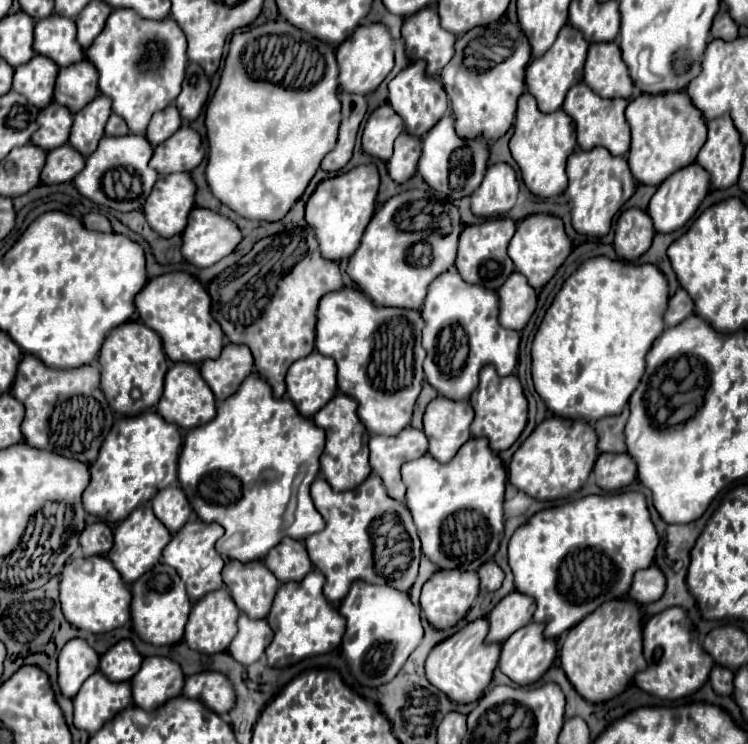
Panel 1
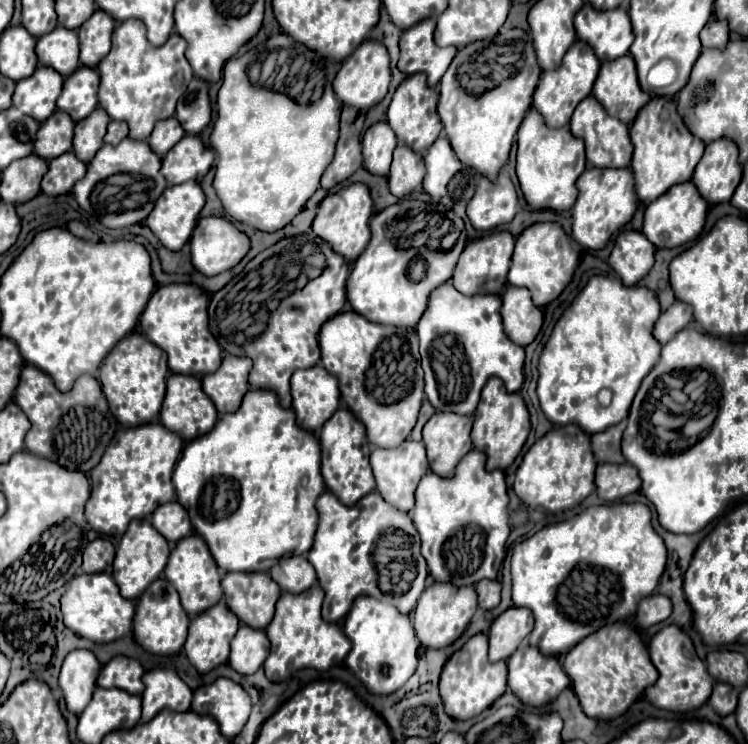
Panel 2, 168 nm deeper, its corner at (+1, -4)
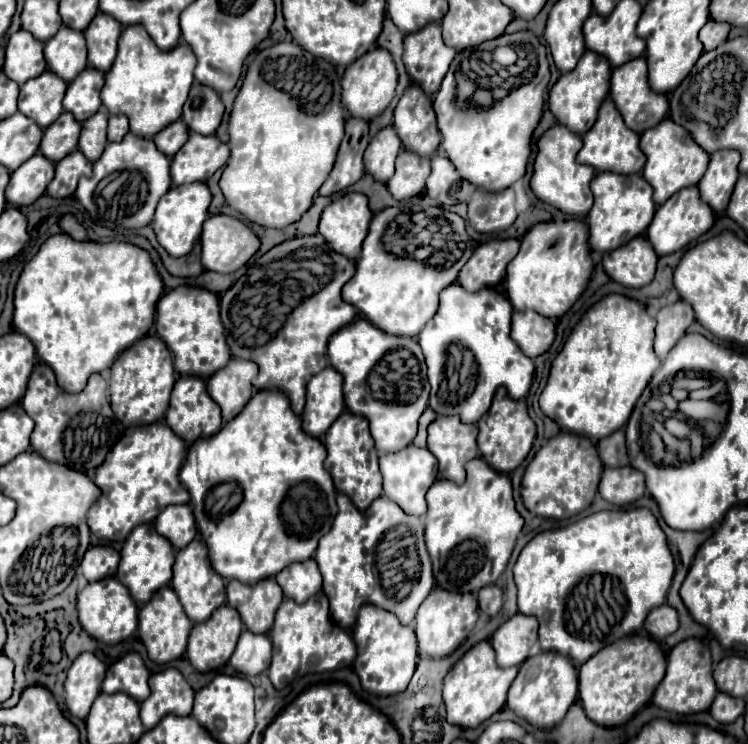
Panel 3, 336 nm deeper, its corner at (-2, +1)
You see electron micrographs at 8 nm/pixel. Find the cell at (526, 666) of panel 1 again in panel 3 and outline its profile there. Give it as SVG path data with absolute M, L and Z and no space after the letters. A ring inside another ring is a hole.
M540 652L522 662L518 676L510 686L506 704L530 724L538 728L552 728L562 720L568 706L576 698L578 698L578 670L572 664L572 660L558 652Z

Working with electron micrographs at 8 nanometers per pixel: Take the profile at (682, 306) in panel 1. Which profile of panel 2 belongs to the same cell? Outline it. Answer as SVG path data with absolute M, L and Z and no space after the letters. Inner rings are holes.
M675 301L665 313L661 313L661 317L655 321L653 325L653 337L665 345L667 341L671 341L671 337L681 331L683 327L687 327L693 321L693 309L683 303L683 301Z

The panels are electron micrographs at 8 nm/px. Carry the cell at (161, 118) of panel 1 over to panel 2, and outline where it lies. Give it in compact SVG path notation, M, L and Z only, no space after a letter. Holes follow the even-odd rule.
M175 117L165 119L165 121L157 121L155 129L151 133L151 137L147 139L147 143L151 145L151 149L163 157L173 145L179 143L179 139L185 135L183 127L179 125L179 121L175 121Z

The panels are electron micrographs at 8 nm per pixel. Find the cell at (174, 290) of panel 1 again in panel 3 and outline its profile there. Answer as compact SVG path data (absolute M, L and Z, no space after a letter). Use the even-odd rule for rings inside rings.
M178 286L164 292L156 306L154 328L174 354L174 368L180 374L200 376L206 380L216 370L224 368L230 360L230 348L226 348L226 338L220 322L218 296L206 288Z

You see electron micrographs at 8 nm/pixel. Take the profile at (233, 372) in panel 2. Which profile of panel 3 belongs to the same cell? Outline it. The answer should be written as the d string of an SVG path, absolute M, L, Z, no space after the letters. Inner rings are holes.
M232 358L224 368L208 378L208 392L222 408L222 422L232 420L252 398L252 378L258 366L250 360Z

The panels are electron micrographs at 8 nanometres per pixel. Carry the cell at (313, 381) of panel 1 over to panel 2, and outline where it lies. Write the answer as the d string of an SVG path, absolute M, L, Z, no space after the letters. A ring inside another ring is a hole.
M323 365L301 369L291 377L291 395L297 425L315 433L339 409L339 379Z

